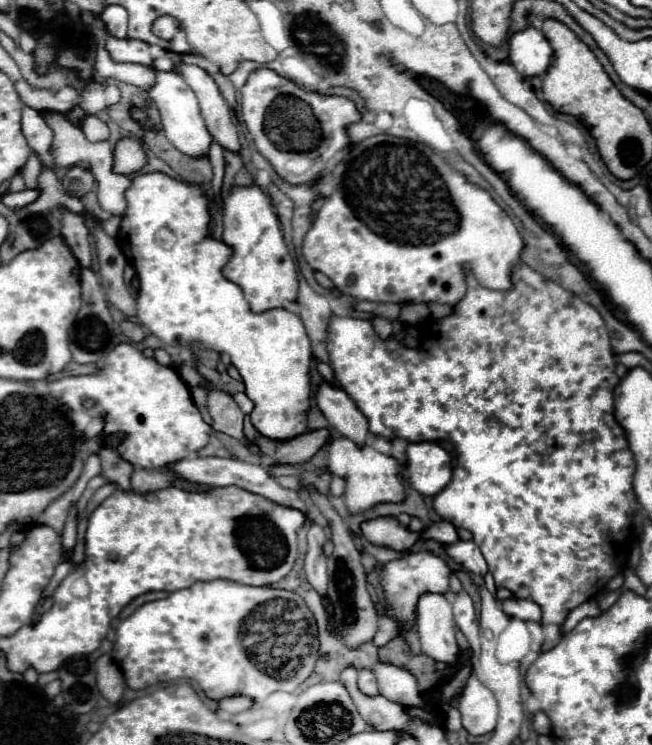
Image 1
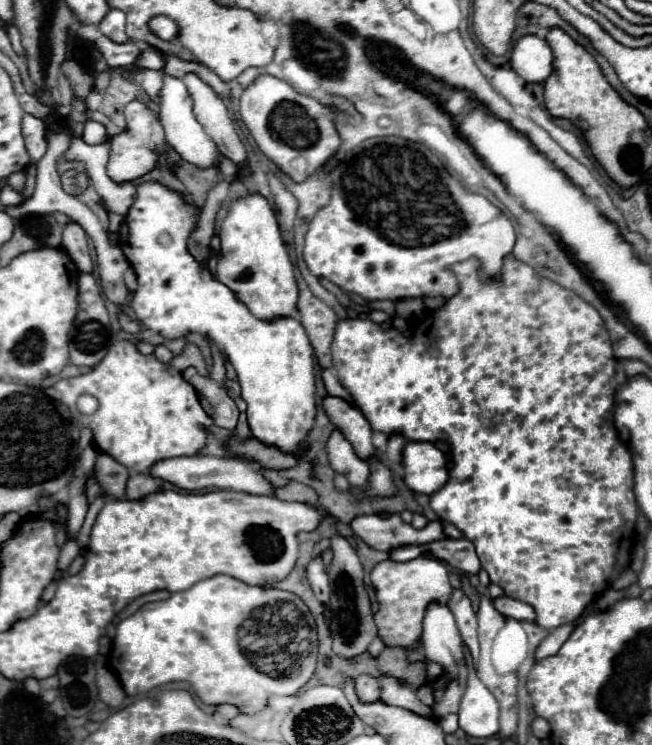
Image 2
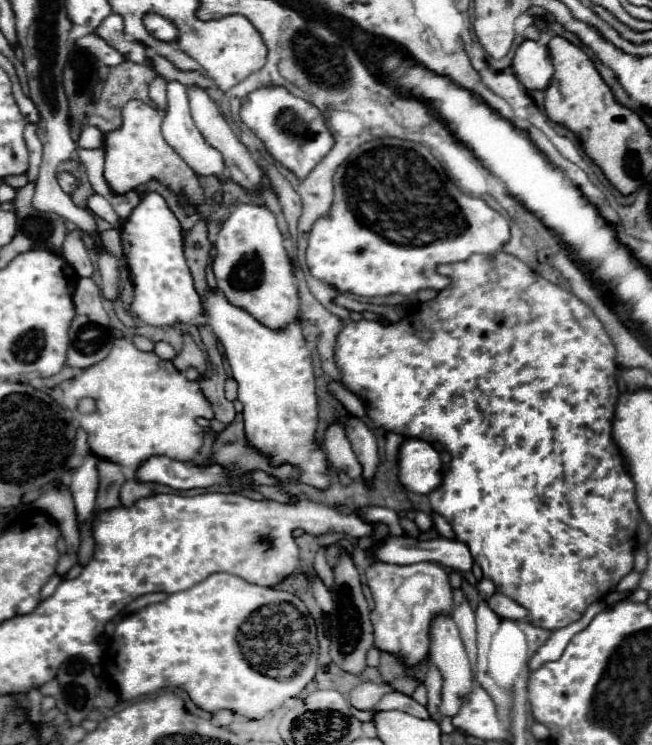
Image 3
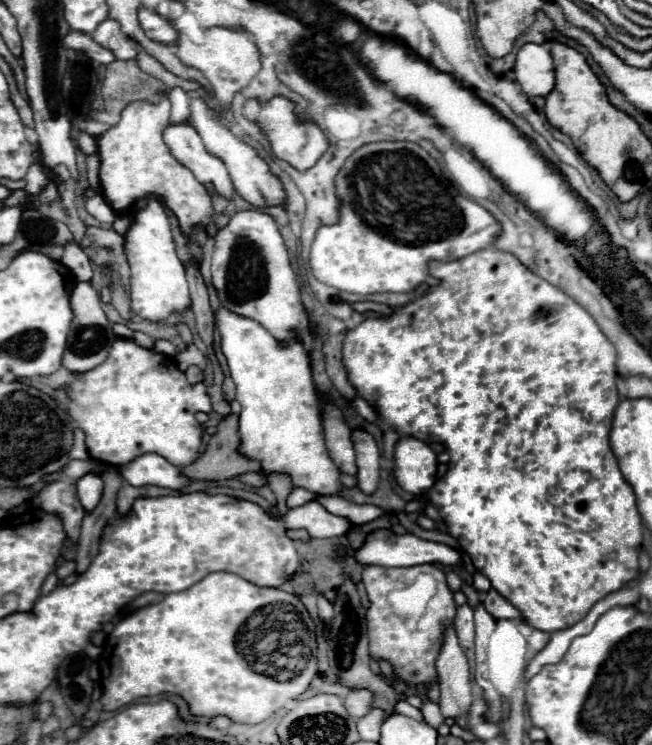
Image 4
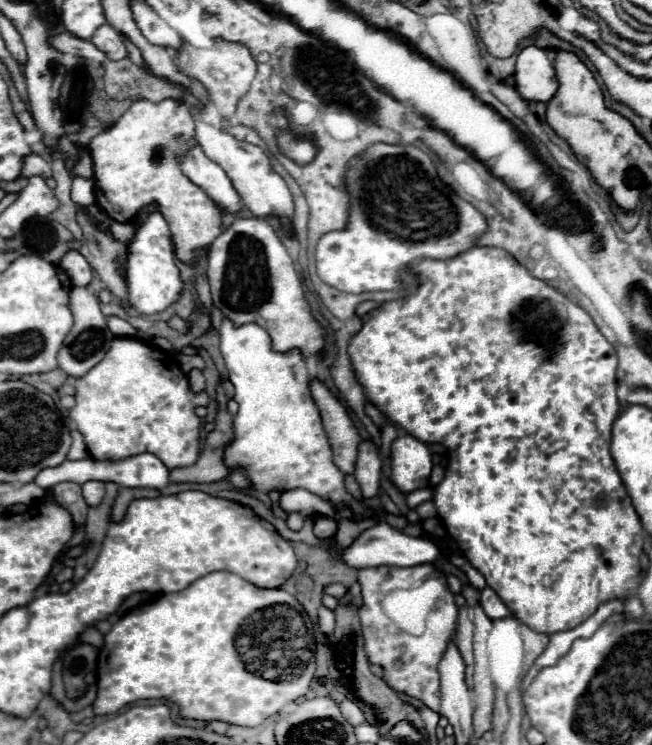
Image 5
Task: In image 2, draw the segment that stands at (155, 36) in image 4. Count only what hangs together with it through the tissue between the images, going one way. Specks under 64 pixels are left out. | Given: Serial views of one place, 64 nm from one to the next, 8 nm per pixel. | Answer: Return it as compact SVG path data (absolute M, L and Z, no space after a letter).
M156 16L150 20L150 30L162 40L174 40L178 36L178 26L168 16Z

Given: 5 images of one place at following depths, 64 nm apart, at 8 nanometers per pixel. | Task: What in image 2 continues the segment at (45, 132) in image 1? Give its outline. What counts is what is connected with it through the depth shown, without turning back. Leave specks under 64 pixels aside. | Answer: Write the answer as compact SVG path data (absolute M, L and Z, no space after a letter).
M24 114L22 118L22 134L26 140L26 150L32 158L32 164L36 164L46 148L48 148L48 128L44 124L44 120L32 116L32 114Z

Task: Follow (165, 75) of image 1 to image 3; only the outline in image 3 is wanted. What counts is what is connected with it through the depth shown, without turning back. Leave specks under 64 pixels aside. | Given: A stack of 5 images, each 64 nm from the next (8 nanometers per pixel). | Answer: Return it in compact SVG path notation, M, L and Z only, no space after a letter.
M168 82L168 102L166 102L166 114L164 114L164 122L162 122L162 134L166 138L166 142L178 152L178 156L182 156L182 160L200 176L218 176L220 180L226 180L226 166L222 160L222 154L212 148L210 144L206 144L202 132L196 128L192 116L190 116L190 108L188 108L188 92L186 86L180 82Z

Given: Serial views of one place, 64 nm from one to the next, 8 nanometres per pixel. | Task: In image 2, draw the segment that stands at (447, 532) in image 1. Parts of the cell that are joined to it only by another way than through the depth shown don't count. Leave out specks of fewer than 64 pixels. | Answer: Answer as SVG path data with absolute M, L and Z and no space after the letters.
M400 514L392 516L358 516L352 522L354 534L358 534L366 544L370 544L376 550L390 552L400 546L420 546L430 544L434 540L448 538L444 534L444 526L440 520L428 522L422 530L412 528L410 524L404 524Z

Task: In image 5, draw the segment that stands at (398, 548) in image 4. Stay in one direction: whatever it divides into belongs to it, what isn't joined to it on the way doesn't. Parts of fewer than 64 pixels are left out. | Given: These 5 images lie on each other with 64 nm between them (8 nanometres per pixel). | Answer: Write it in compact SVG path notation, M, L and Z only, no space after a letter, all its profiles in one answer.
M382 518L376 526L362 532L358 536L358 540L350 548L346 548L346 552L344 552L344 562L352 568L372 568L372 566L398 566L398 568L404 568L404 566L432 564L438 558L448 558L448 556L436 542L426 540L426 538L418 538L418 536L408 536L400 530L394 530Z

